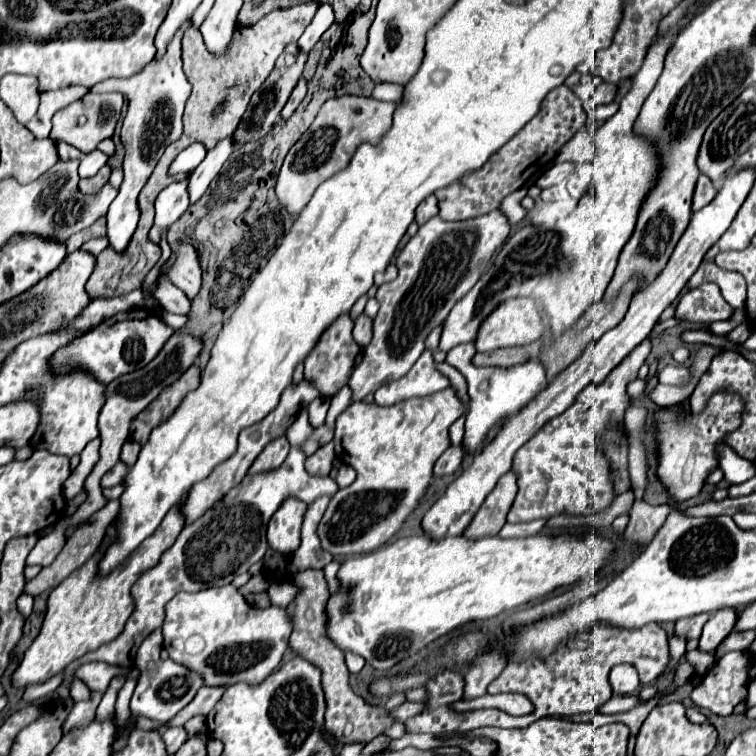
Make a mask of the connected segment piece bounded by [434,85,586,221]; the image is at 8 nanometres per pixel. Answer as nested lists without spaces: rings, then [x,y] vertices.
[[[560,85],[552,89],[546,99],[540,105],[540,111],[534,119],[530,119],[506,145],[502,145],[490,159],[484,163],[484,167],[464,175],[462,179],[456,179],[452,185],[438,189],[434,195],[438,197],[440,205],[440,217],[448,221],[464,221],[472,219],[476,215],[484,215],[488,211],[498,209],[500,201],[510,195],[512,191],[520,189],[526,181],[524,171],[538,165],[544,167],[550,163],[560,147],[574,137],[578,129],[582,129],[586,123],[586,113],[580,105],[580,99],[566,87]]]

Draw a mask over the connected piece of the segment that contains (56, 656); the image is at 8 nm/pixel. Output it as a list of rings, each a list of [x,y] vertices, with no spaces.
[[[172,507],[172,511],[168,511],[168,515],[164,517],[164,523],[160,523],[160,527],[156,529],[156,535],[144,539],[144,543],[140,543],[140,547],[136,547],[136,551],[128,555],[128,563],[124,563],[124,567],[118,567],[104,579],[96,579],[96,557],[92,557],[70,577],[66,577],[56,589],[52,589],[42,629],[32,645],[24,651],[24,659],[12,673],[12,687],[44,683],[50,677],[62,673],[72,661],[80,659],[88,651],[114,641],[122,633],[126,619],[134,611],[130,587],[140,579],[144,571],[160,561],[162,553],[176,541],[182,527],[184,519],[180,515],[180,509]]]

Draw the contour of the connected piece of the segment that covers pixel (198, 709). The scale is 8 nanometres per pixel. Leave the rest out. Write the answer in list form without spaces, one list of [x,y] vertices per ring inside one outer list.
[[[200,687],[198,689],[198,693],[196,693],[196,697],[178,713],[178,715],[174,715],[170,721],[166,721],[162,727],[158,727],[156,731],[158,733],[164,733],[166,729],[170,729],[170,727],[180,727],[180,725],[184,725],[188,719],[192,719],[194,715],[208,715],[208,711],[212,711],[212,707],[218,703],[218,699],[220,699],[220,695],[224,693],[224,689],[220,689],[220,687],[216,687],[216,689],[212,689],[212,687]]]

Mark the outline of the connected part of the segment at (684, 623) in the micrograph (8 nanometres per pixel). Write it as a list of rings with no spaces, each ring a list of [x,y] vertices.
[[[700,613],[700,615],[694,615],[694,617],[688,617],[688,619],[678,619],[676,621],[676,629],[674,633],[678,637],[684,637],[684,639],[698,639],[700,633],[702,633],[702,627],[706,625],[708,621],[708,613]]]

